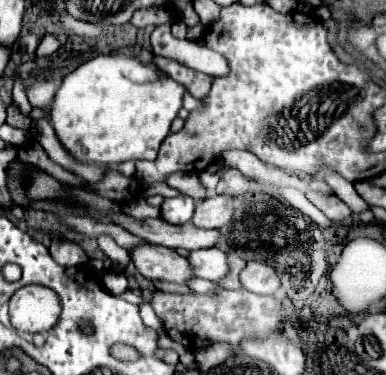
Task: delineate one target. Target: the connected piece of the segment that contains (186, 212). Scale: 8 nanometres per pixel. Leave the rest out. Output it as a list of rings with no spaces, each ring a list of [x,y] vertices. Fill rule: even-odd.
[[[189,196],[167,198],[161,206],[161,218],[169,224],[187,224],[193,220],[195,200]]]

